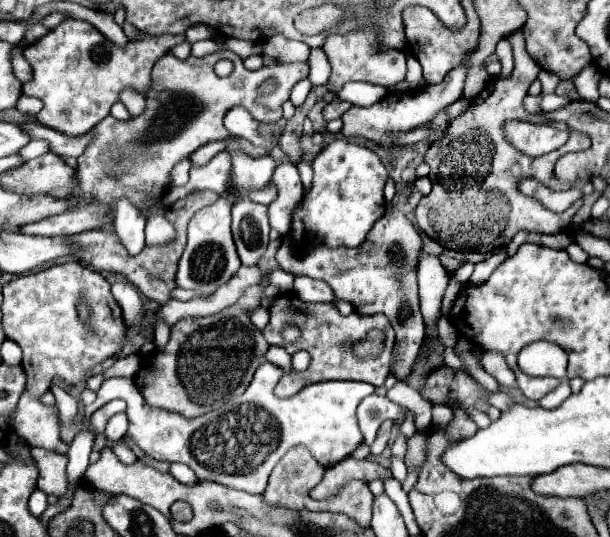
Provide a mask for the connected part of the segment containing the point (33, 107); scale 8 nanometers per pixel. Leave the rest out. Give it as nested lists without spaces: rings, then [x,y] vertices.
[[[22,95],[16,109],[24,115],[38,115],[40,109],[42,109],[42,101],[36,99],[36,97],[28,97],[28,95]]]

